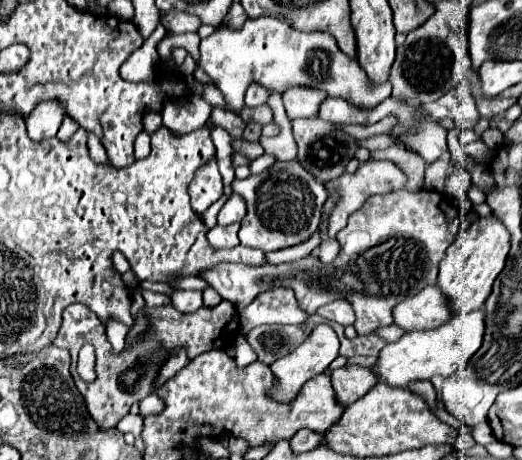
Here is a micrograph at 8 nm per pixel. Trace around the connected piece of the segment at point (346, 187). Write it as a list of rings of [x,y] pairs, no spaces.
[[[368,160],[368,162],[360,164],[354,174],[348,174],[348,172],[346,172],[346,174],[342,174],[338,180],[328,182],[328,184],[326,184],[326,186],[328,186],[328,192],[332,192],[332,190],[340,190],[340,192],[342,192],[342,200],[338,202],[334,214],[332,214],[330,220],[328,220],[328,236],[330,236],[332,240],[336,240],[336,234],[346,226],[348,216],[354,214],[356,210],[360,210],[360,206],[362,206],[372,194],[388,194],[388,192],[392,192],[392,190],[404,188],[406,182],[408,182],[406,172],[404,172],[398,164],[394,164],[394,162],[390,162],[390,160]]]

